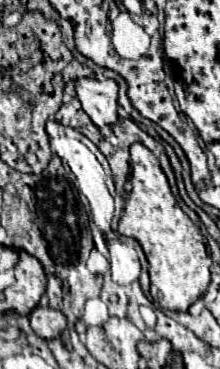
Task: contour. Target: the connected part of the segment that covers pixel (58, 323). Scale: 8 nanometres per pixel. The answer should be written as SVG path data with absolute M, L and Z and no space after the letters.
M36 307L30 313L32 329L42 339L58 339L62 329L66 327L66 317L50 307Z

